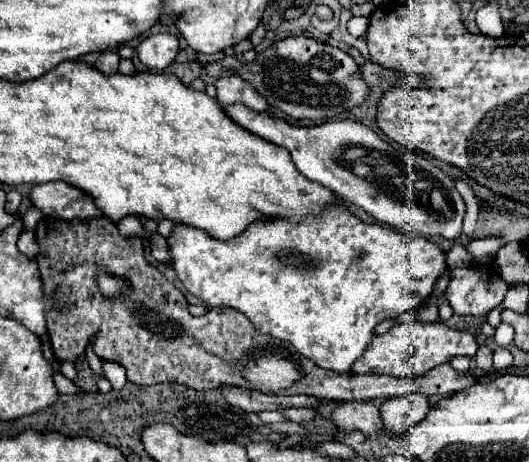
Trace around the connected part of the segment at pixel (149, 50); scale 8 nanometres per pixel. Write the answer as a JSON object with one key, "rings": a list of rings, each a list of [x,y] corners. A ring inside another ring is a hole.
{"rings":[[[155,34],[137,46],[139,60],[153,70],[167,68],[179,52],[179,38],[175,34]]]}

